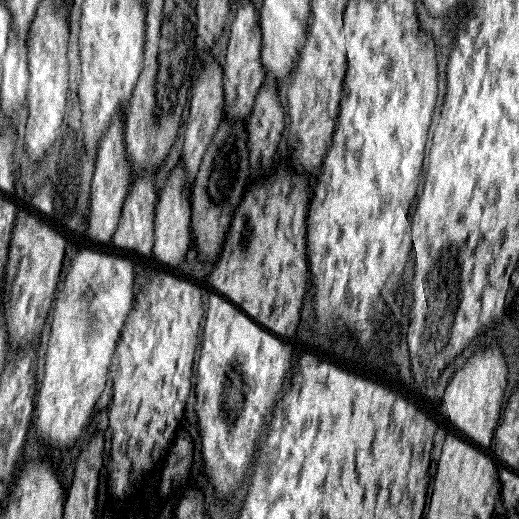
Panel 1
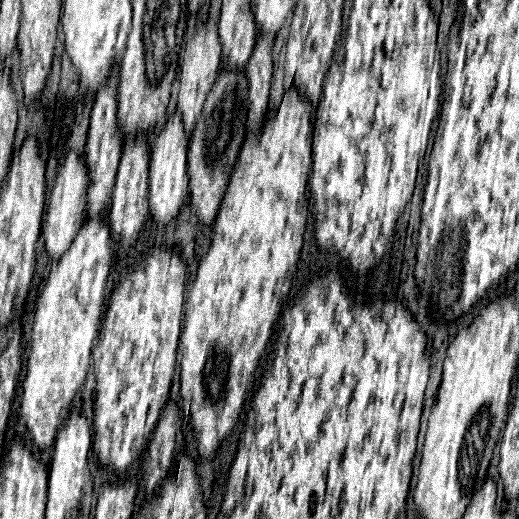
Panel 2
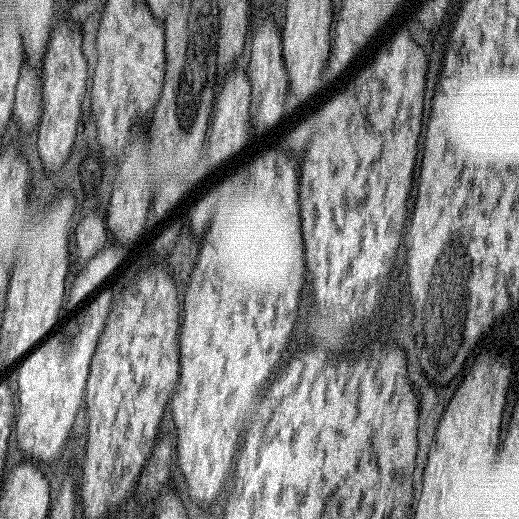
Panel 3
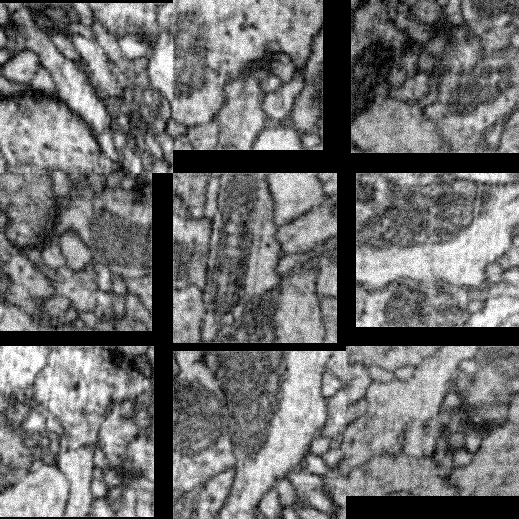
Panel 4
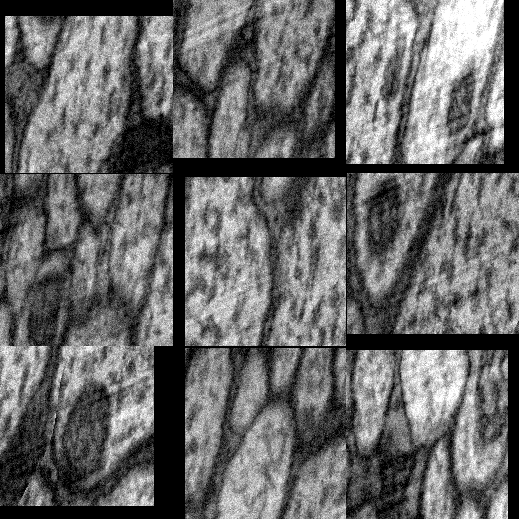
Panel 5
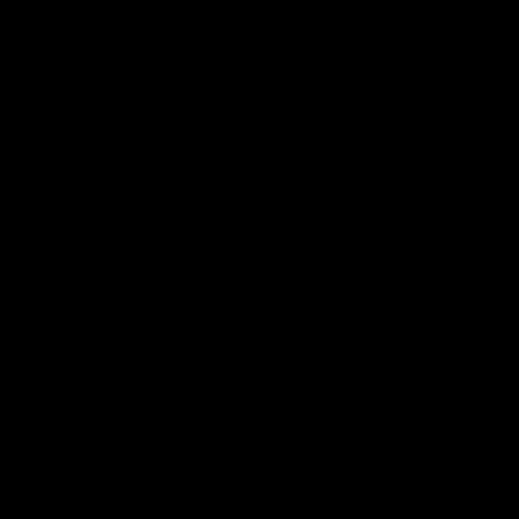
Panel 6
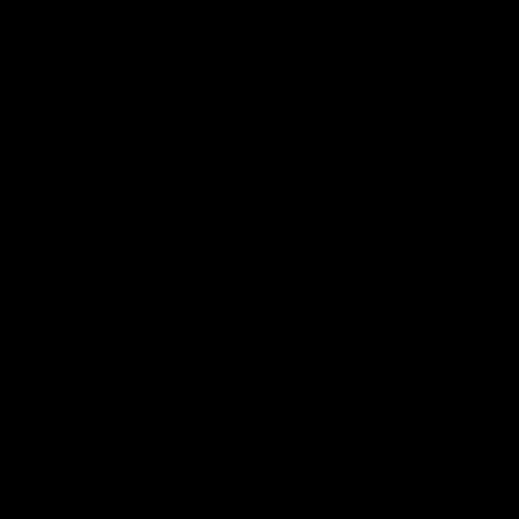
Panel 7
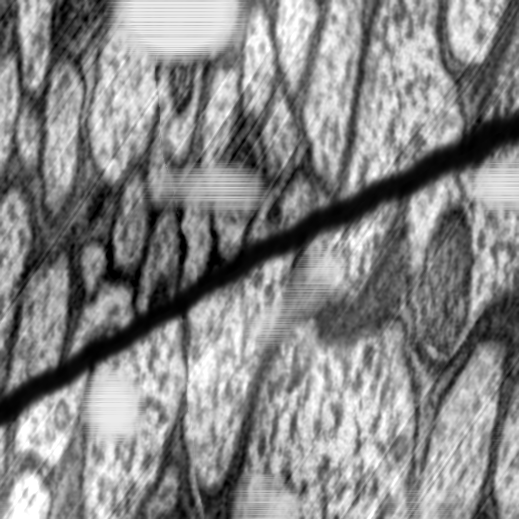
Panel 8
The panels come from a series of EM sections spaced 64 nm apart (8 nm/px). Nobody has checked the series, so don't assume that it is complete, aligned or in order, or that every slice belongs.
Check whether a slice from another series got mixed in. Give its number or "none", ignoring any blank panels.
4

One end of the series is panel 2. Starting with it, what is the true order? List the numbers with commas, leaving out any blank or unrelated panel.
2, 5, 1, 3, 8

